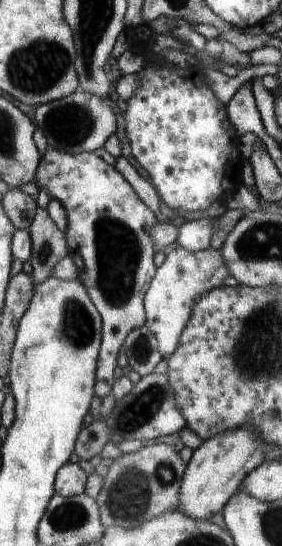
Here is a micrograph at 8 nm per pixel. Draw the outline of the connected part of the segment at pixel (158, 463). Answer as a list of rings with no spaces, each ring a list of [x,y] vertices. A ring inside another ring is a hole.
[[[164,439],[144,443],[138,451],[113,459],[95,499],[103,526],[138,527],[157,515],[178,508],[185,469],[180,454]]]

